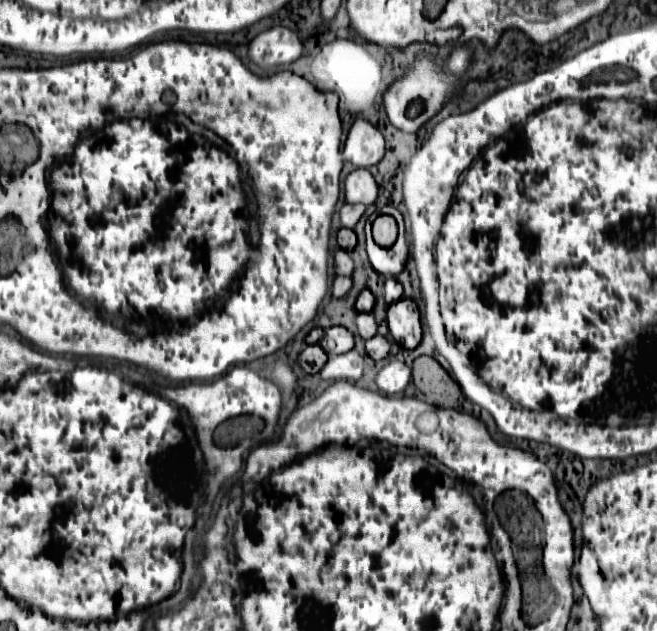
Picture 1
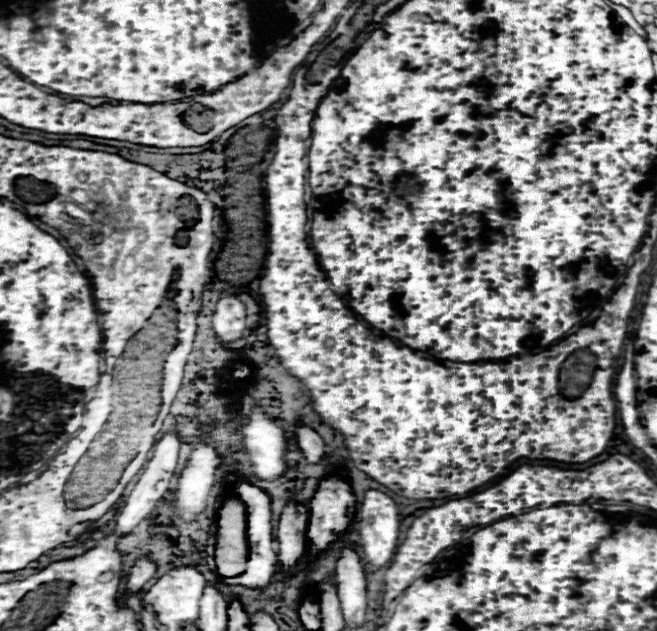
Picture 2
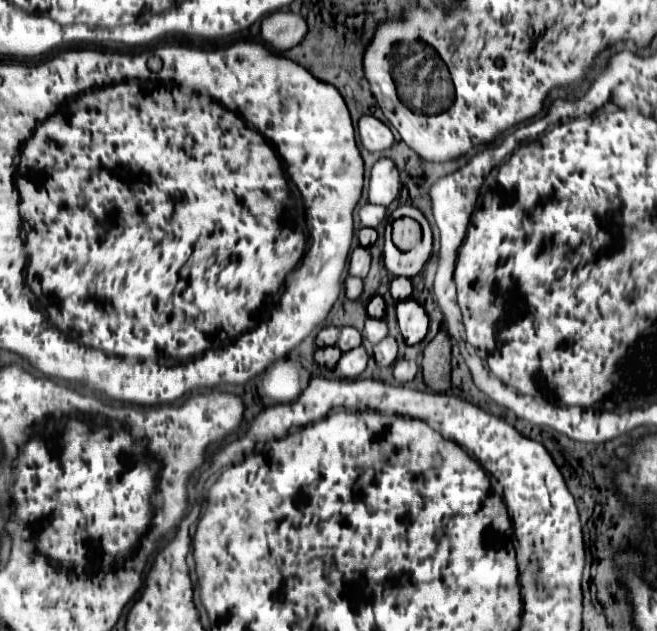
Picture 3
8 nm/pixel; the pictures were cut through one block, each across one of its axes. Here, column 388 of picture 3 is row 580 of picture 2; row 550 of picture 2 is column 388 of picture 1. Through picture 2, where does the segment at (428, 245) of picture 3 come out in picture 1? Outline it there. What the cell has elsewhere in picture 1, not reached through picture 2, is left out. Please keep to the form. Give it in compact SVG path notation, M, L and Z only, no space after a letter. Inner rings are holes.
M404 232L398 236L396 244L390 248L368 248L370 262L376 272L384 276L396 276L404 270L406 260L408 260L408 244Z

